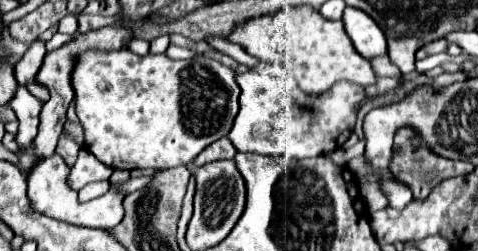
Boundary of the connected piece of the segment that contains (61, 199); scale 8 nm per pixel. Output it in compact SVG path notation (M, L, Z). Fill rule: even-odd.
M53 154L49 158L39 158L33 168L29 170L27 182L29 182L29 200L33 200L33 208L37 208L41 214L53 216L57 220L65 220L77 226L89 226L89 228L115 228L123 216L125 216L125 208L123 208L123 200L127 194L121 192L119 184L125 184L131 180L129 170L114 169L110 181L113 186L105 196L99 196L91 202L79 202L77 198L77 190L73 190L69 186L69 172L71 166L59 156Z

